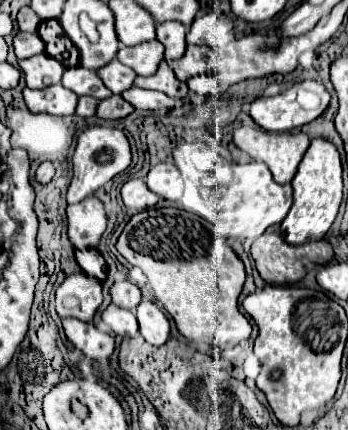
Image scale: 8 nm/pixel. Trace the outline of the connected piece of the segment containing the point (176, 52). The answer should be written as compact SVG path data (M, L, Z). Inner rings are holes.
M164 22L156 28L156 38L164 44L166 60L176 60L184 56L186 50L186 26L180 22Z

